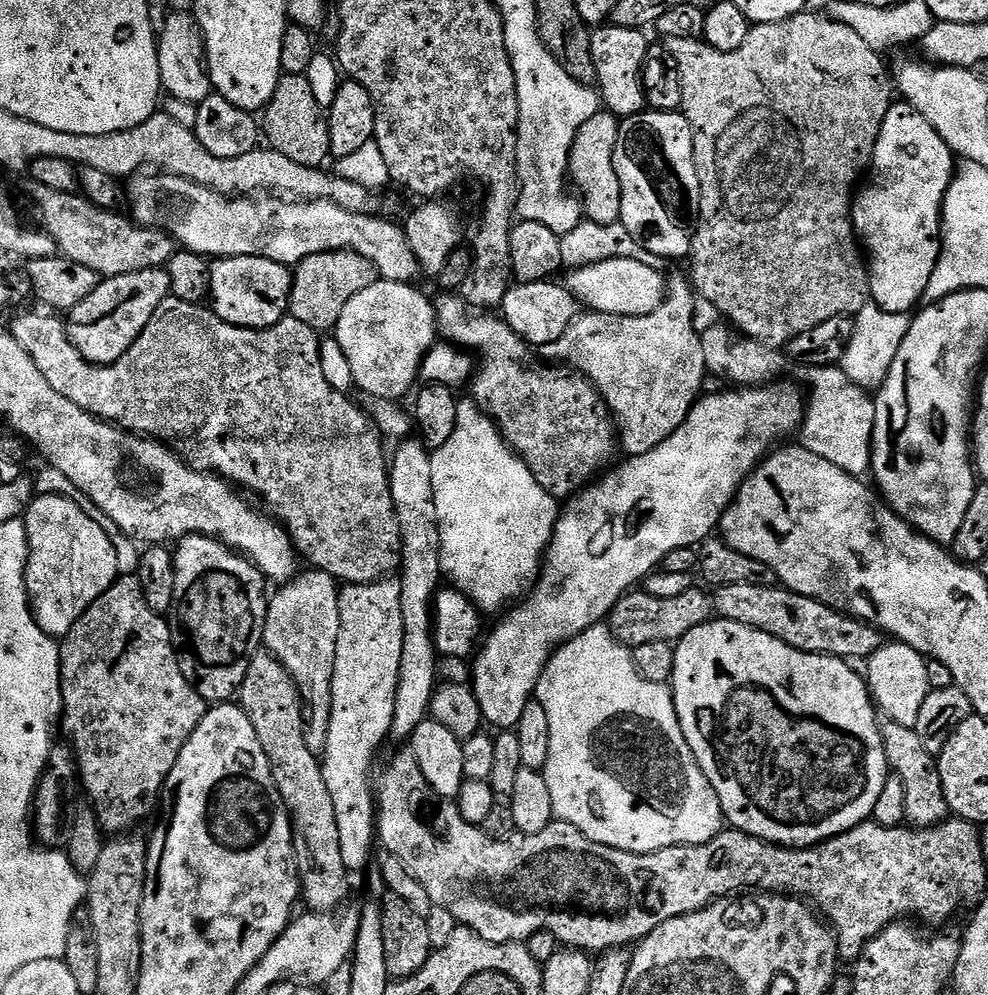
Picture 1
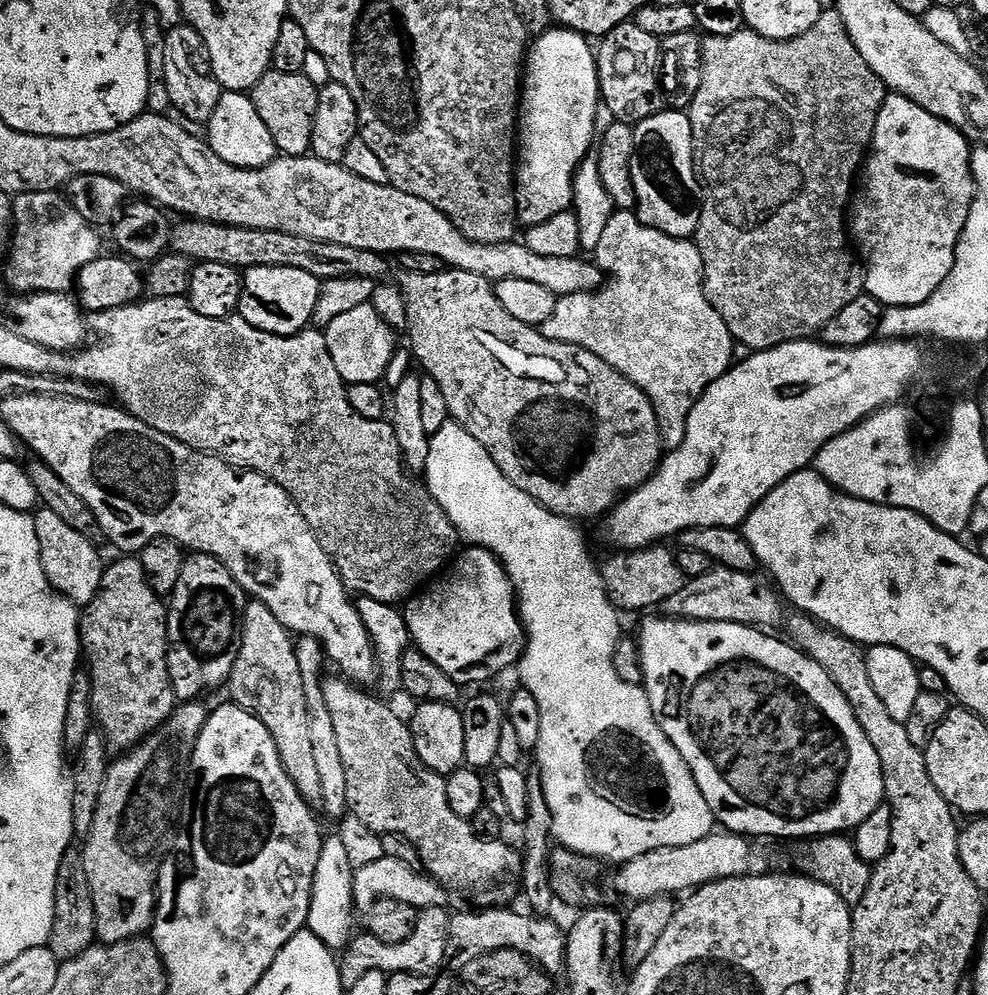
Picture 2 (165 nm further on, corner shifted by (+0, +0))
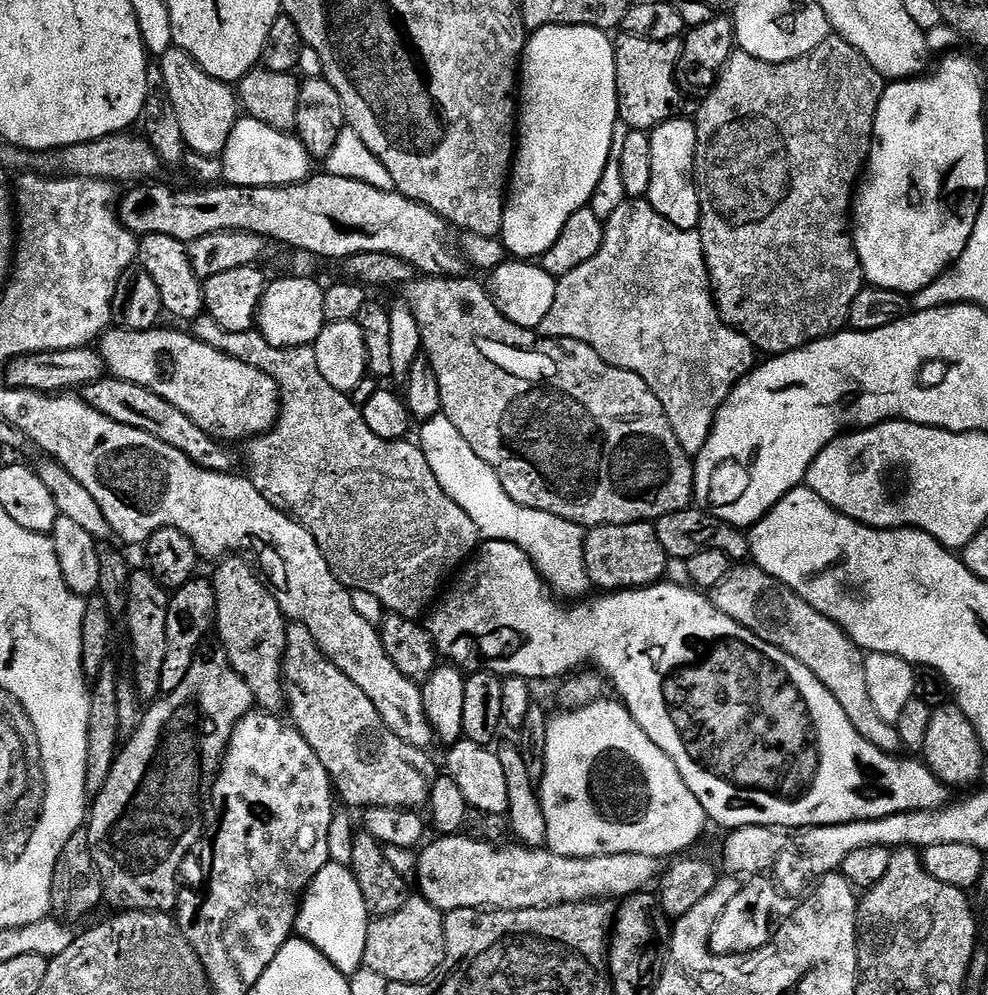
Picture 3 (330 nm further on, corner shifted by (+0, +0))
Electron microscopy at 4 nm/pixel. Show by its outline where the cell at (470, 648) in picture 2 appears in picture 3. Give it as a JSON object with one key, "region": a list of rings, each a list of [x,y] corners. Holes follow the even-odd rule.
{"region":[[[484,540],[471,559],[459,569],[458,575],[452,582],[452,589],[448,593],[445,591],[439,597],[438,603],[431,609],[426,620],[426,627],[432,635],[432,641],[436,644],[437,653],[443,659],[444,656],[448,659],[445,661],[451,662],[468,674],[482,671],[495,672],[501,678],[520,676],[524,680],[535,682],[535,680],[552,680],[555,676],[567,677],[583,669],[587,665],[584,664],[587,660],[593,660],[596,663],[593,665],[612,684],[615,695],[632,715],[634,722],[638,722],[638,726],[646,730],[650,742],[654,742],[654,746],[658,746],[658,750],[662,750],[672,759],[674,766],[678,766],[678,774],[682,774],[686,786],[690,786],[690,794],[698,798],[702,810],[713,825],[721,824],[724,830],[746,826],[829,828],[831,824],[855,824],[857,820],[877,820],[899,812],[925,812],[937,807],[938,781],[927,764],[916,758],[899,760],[901,758],[899,755],[883,752],[878,750],[878,746],[866,742],[866,738],[862,738],[862,734],[858,734],[858,730],[850,726],[850,718],[846,718],[846,710],[838,706],[834,694],[830,694],[830,690],[826,690],[826,686],[822,686],[822,682],[818,682],[818,678],[814,678],[814,674],[810,674],[810,670],[802,666],[802,662],[790,658],[790,654],[786,654],[778,646],[770,646],[770,642],[738,626],[734,618],[726,618],[726,614],[722,614],[722,610],[714,607],[711,599],[703,591],[685,586],[683,583],[680,585],[661,582],[651,584],[649,588],[609,592],[601,595],[599,597],[601,600],[589,599],[587,602],[577,603],[580,604],[577,608],[567,608],[564,605],[567,603],[557,599],[552,589],[544,583],[544,577],[540,575],[532,559],[521,548],[505,540]]]}

